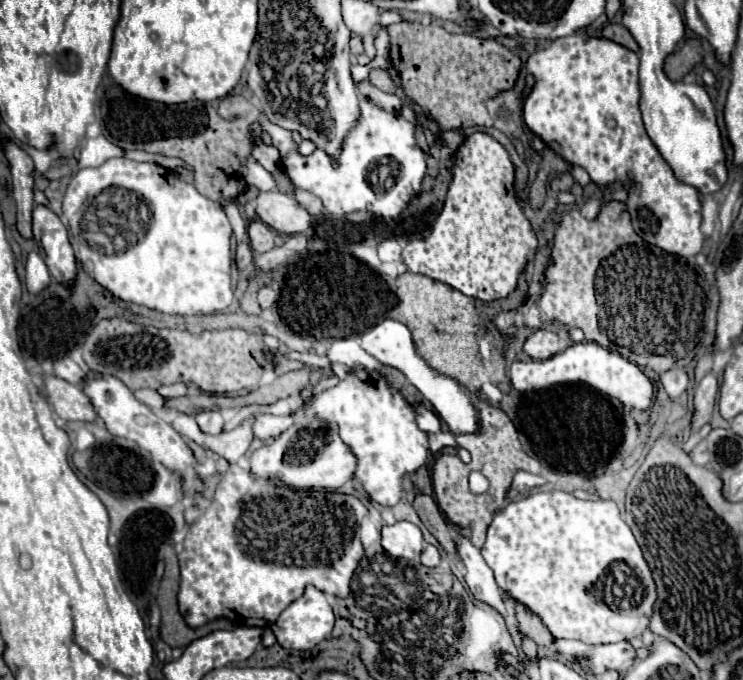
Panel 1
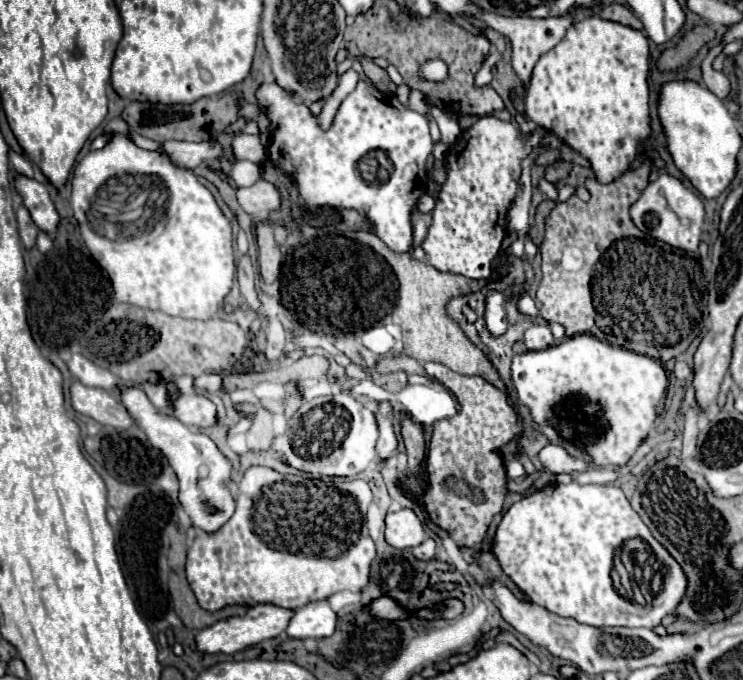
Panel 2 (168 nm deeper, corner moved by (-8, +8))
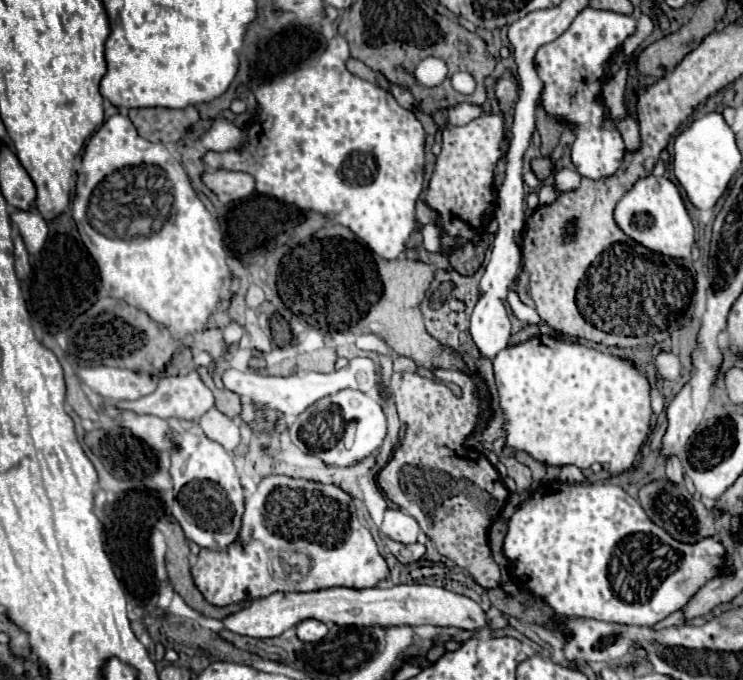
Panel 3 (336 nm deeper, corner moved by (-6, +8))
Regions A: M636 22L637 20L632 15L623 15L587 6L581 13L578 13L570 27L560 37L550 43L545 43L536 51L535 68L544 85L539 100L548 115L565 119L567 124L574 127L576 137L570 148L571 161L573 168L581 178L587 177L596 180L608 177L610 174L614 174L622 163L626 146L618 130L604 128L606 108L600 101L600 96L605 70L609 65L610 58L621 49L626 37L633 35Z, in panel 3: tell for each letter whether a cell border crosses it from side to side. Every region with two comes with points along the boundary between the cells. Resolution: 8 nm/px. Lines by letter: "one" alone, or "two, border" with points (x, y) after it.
A: one

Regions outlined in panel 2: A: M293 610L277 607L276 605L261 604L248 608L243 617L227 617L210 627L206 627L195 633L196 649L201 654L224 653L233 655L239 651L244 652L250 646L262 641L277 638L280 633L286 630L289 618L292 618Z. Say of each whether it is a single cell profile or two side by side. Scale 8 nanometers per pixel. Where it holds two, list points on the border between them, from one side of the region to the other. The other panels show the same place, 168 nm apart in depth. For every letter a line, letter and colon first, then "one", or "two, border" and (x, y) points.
A: one

